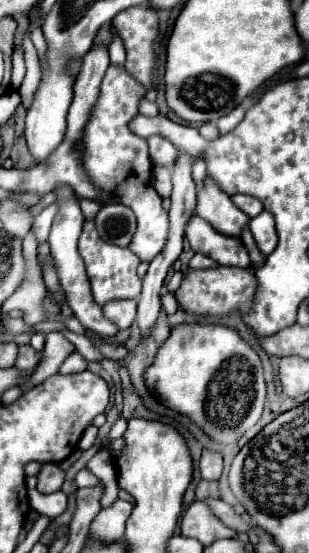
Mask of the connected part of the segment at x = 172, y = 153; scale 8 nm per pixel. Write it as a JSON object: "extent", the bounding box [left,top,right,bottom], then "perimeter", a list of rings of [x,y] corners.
{"extent":[149,137,179,169],"perimeter":[[[149,137],[149,157],[153,161],[153,165],[159,165],[159,167],[167,167],[171,169],[177,161],[177,155],[179,151],[175,149],[175,145],[163,137]]]}

